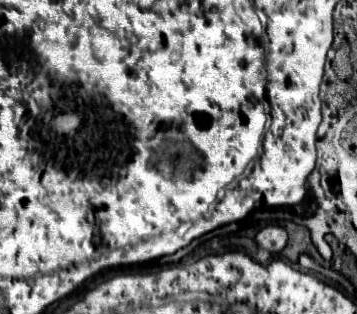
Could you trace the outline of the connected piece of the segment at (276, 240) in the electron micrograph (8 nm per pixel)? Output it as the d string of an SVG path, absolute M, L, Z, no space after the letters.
M266 226L266 228L262 228L256 234L254 240L256 240L256 244L260 248L264 248L264 250L268 250L272 254L278 254L286 246L286 238L288 238L288 234L286 234L284 228L280 228L280 226Z

